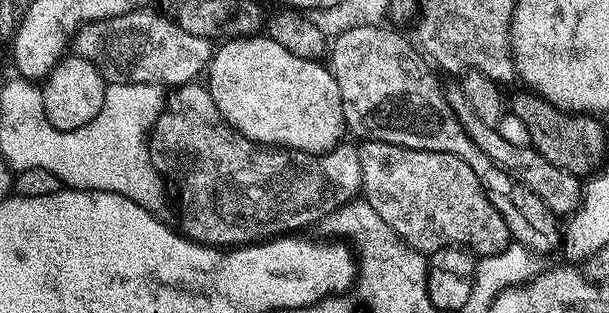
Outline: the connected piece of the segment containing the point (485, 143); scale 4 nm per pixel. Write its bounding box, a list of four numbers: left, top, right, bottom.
[445,84,583,216]

